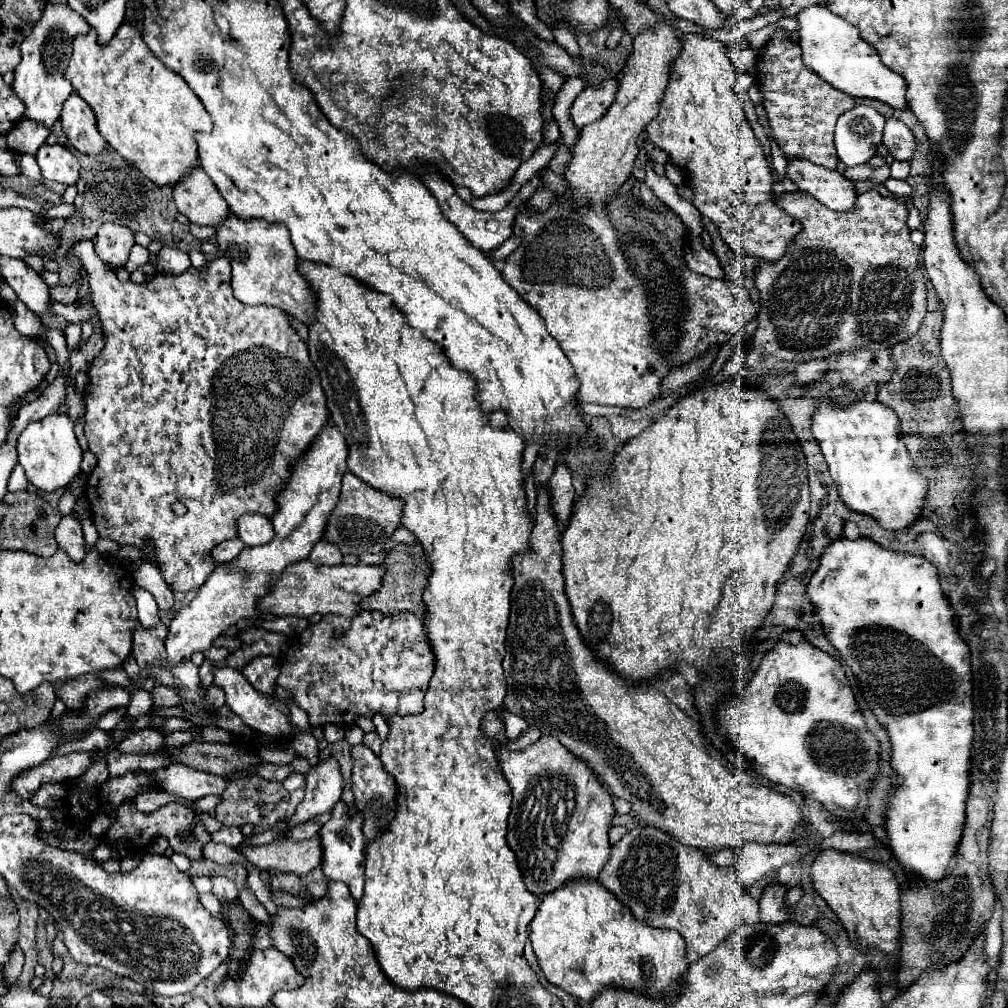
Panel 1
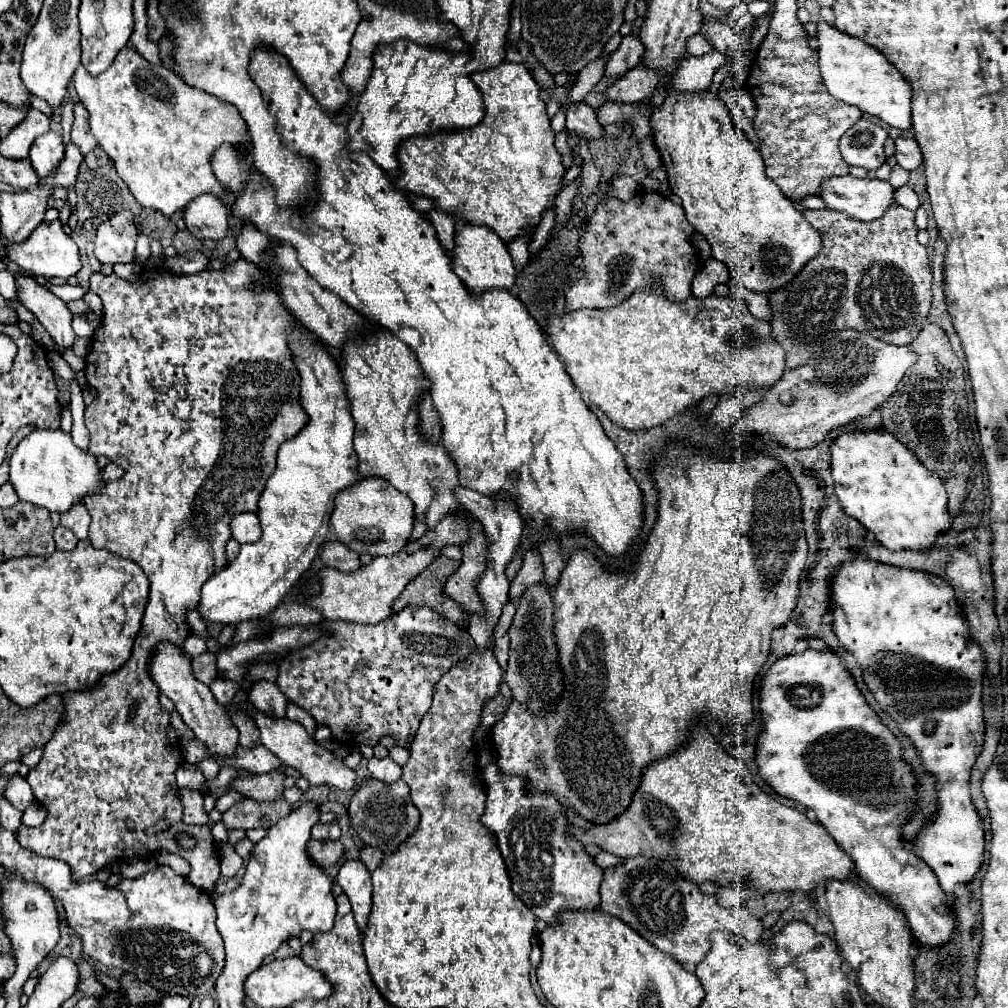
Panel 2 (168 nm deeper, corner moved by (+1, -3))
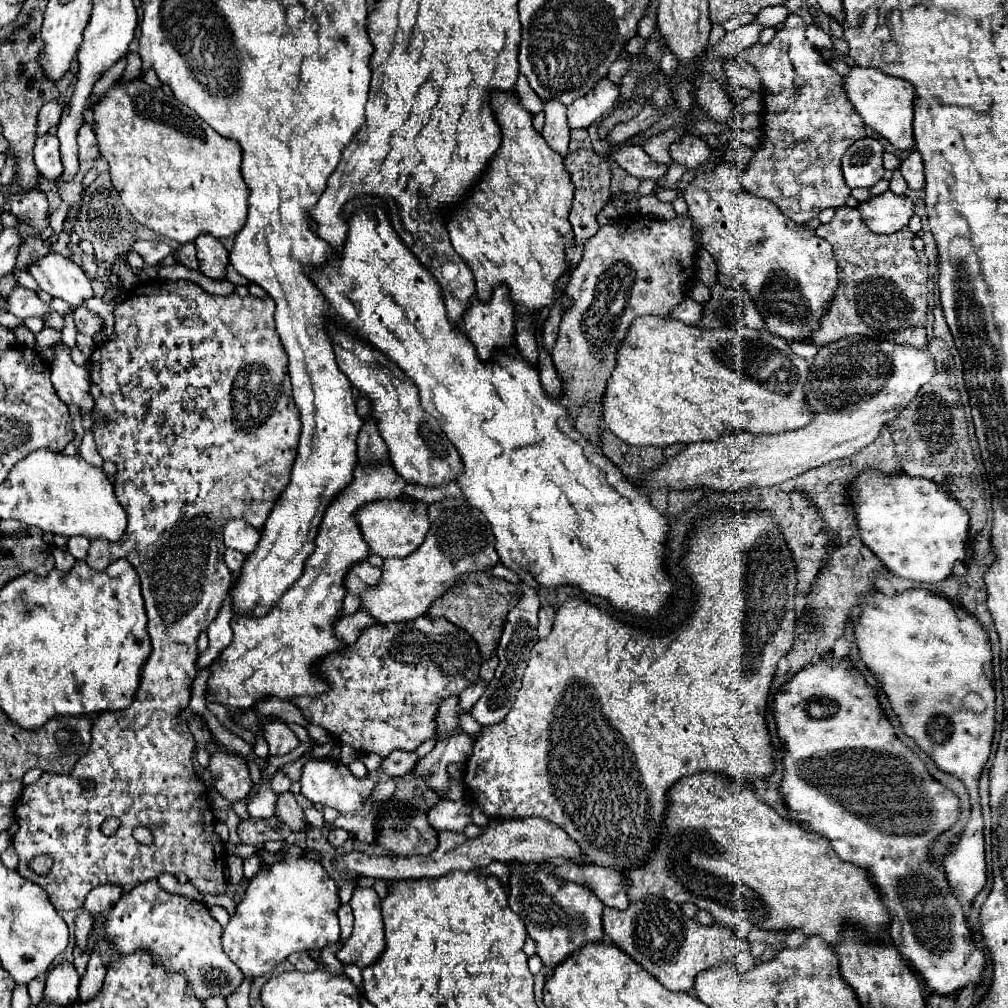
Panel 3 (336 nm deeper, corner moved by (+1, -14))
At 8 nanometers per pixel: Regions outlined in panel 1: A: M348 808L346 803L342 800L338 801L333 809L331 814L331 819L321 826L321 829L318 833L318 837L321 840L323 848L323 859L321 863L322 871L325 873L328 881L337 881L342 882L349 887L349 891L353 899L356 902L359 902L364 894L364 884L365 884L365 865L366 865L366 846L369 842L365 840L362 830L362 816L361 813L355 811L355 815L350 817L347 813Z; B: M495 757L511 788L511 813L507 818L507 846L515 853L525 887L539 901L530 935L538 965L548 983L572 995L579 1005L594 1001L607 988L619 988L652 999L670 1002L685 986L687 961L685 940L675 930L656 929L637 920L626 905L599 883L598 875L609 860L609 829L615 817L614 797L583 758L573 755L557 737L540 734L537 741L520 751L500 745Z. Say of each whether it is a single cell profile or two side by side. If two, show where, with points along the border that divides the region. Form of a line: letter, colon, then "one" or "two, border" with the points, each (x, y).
A: one
B: two, border (597, 880), (578, 878), (566, 882), (549, 892), (539, 901)

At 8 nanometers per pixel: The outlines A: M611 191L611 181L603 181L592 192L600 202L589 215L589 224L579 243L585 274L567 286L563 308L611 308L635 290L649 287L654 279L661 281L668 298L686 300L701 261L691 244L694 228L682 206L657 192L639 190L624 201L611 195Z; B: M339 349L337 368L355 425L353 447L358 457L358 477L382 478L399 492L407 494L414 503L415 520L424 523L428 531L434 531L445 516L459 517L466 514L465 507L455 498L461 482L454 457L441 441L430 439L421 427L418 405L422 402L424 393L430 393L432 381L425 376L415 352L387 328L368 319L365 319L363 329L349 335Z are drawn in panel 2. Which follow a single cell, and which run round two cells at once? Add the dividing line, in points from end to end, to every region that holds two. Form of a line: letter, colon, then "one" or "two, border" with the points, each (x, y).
A: one
B: one

